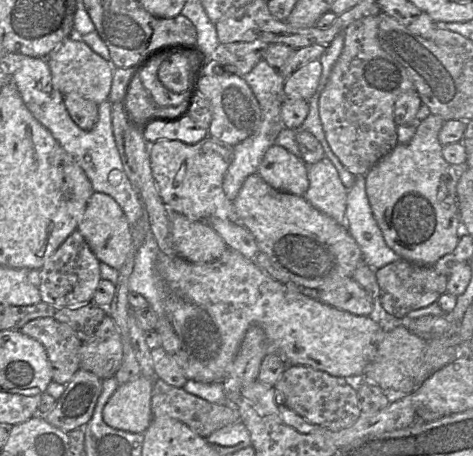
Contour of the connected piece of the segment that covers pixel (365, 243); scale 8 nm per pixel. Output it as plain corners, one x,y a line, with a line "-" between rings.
356,176
353,186
348,189
346,227
360,248
364,263
373,270
400,259
385,243
372,214
366,194
365,176

